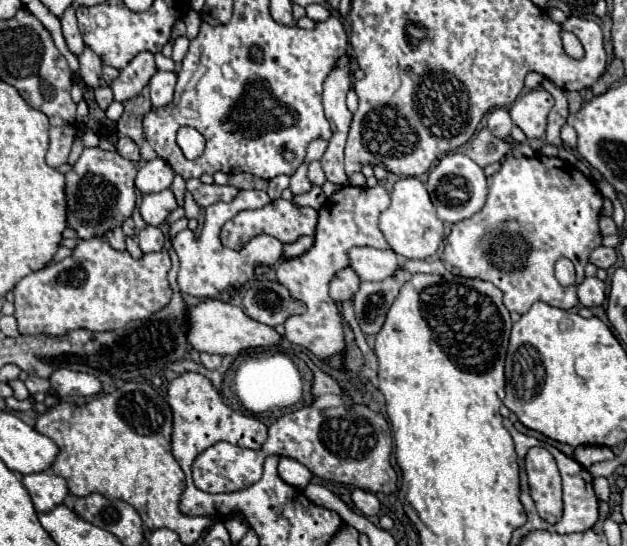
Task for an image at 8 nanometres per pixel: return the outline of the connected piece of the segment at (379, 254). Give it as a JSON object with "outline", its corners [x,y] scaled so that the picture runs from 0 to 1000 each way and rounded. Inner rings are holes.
{"outline":[[[565,452],[558,460],[558,489],[577,515],[612,515],[638,493],[638,478],[625,456],[606,460],[596,452]]]}

